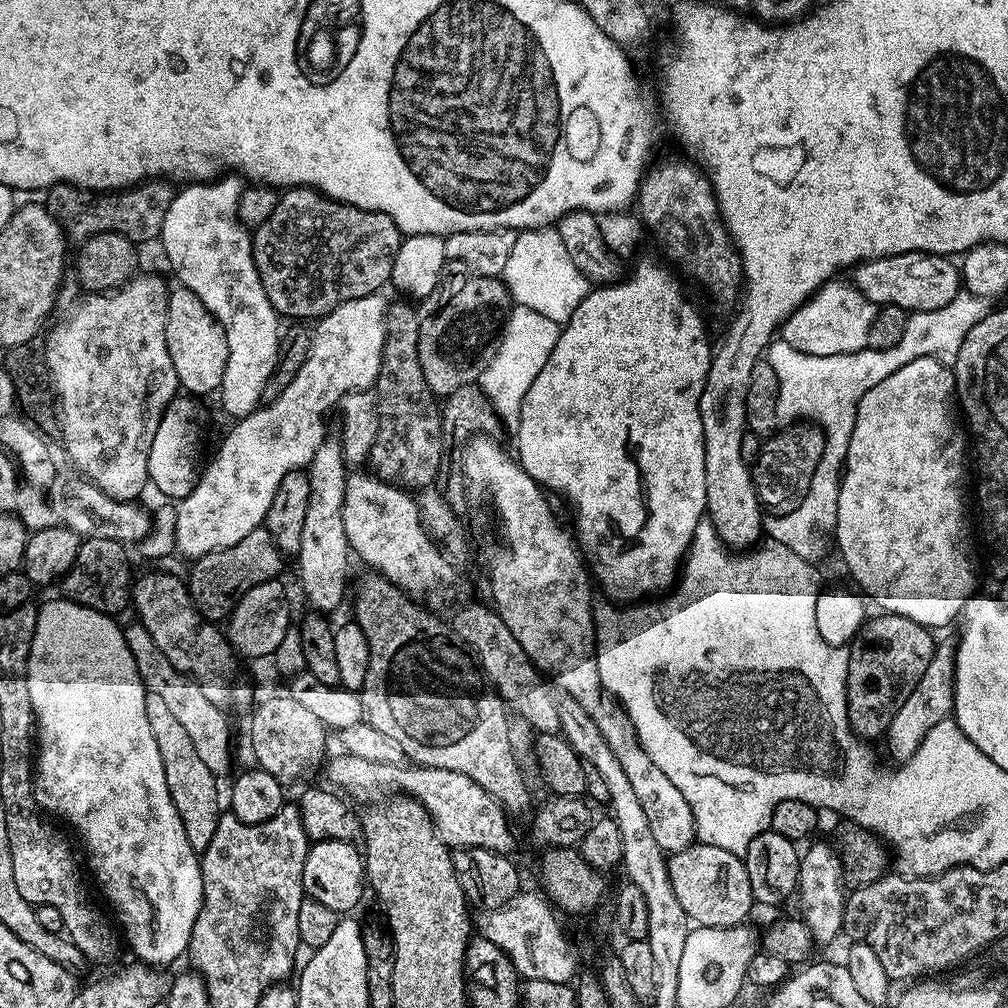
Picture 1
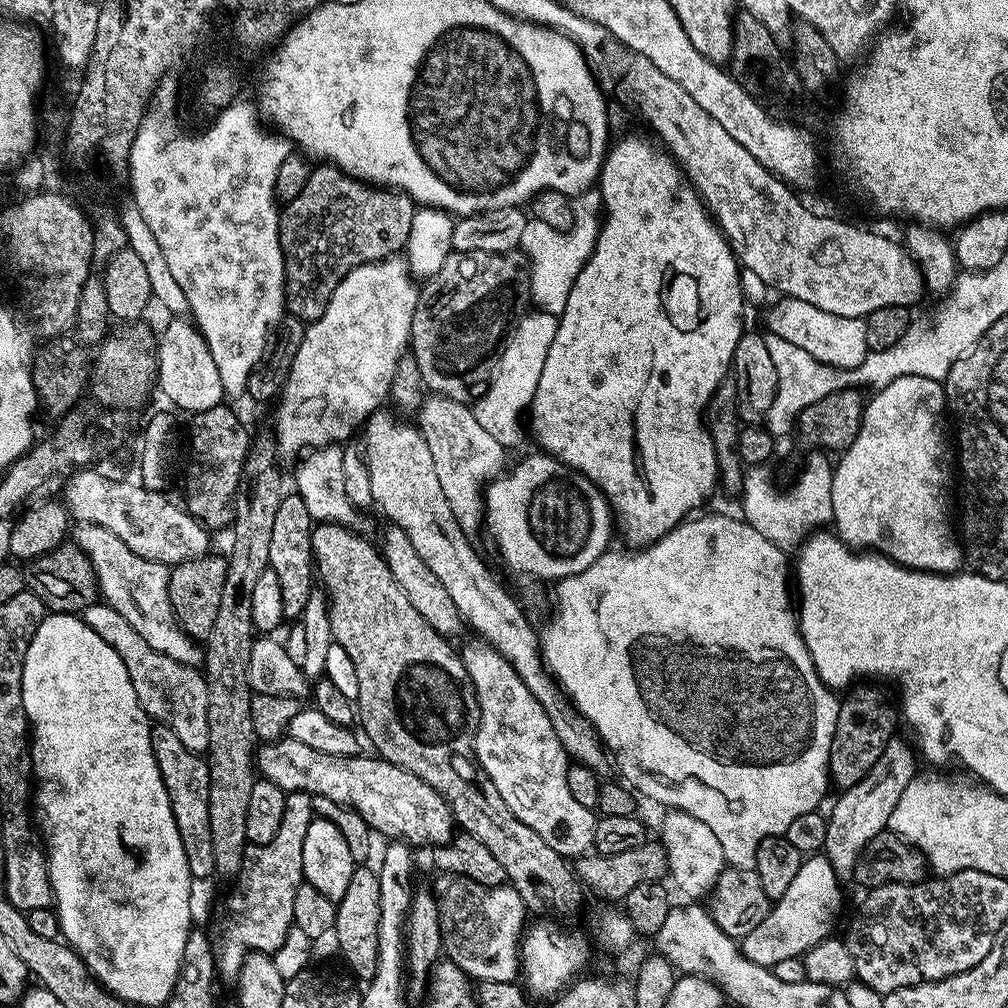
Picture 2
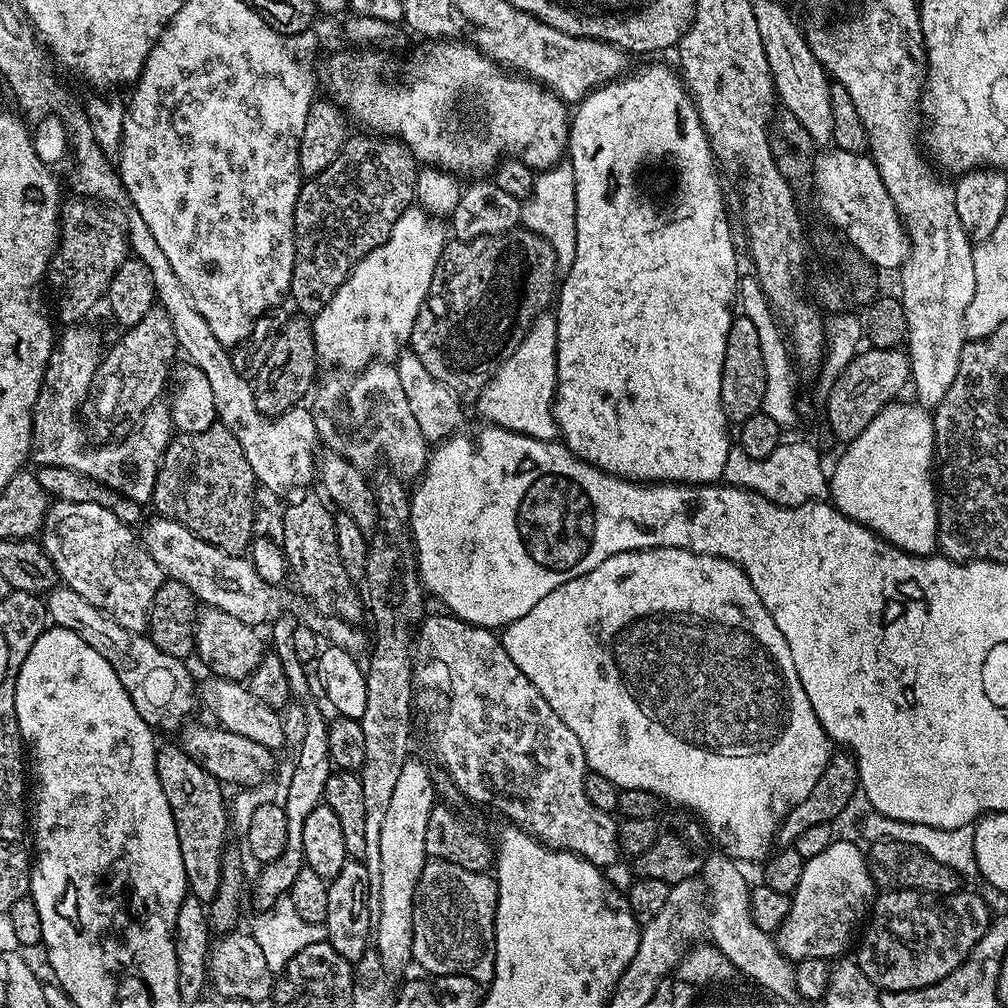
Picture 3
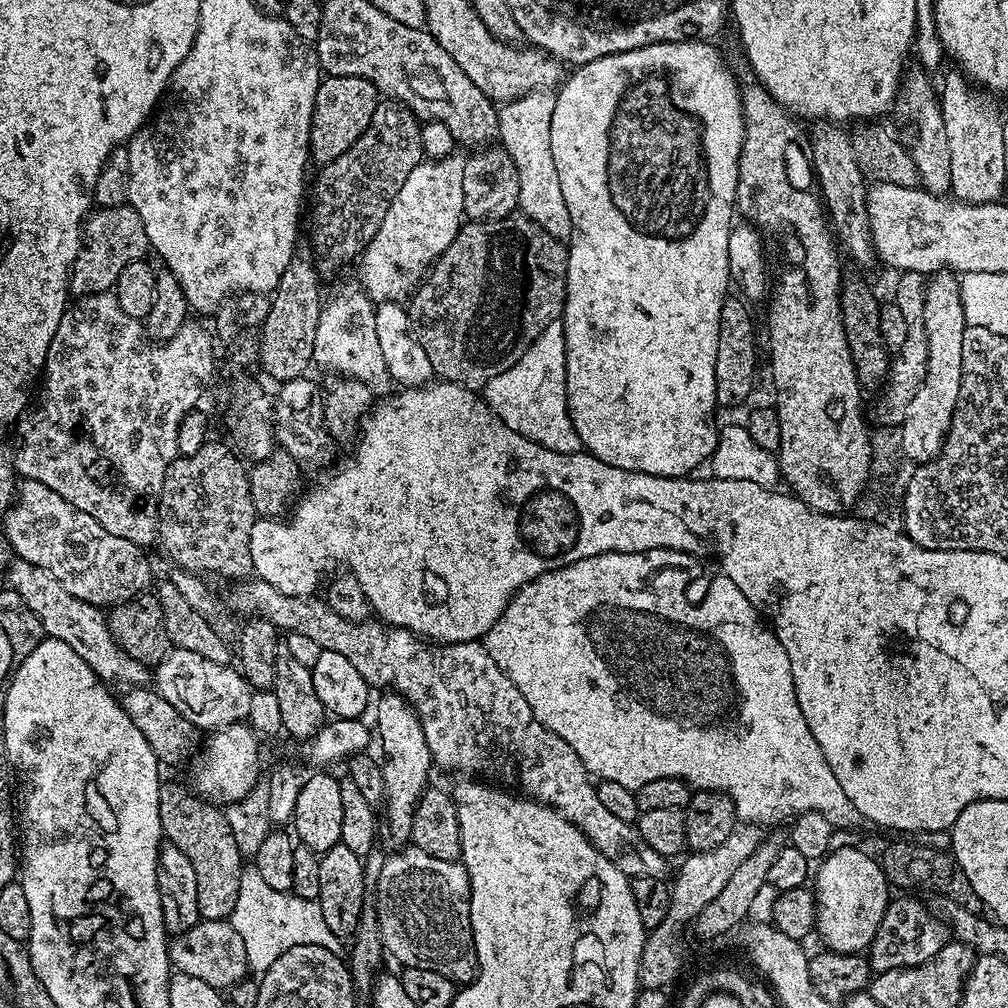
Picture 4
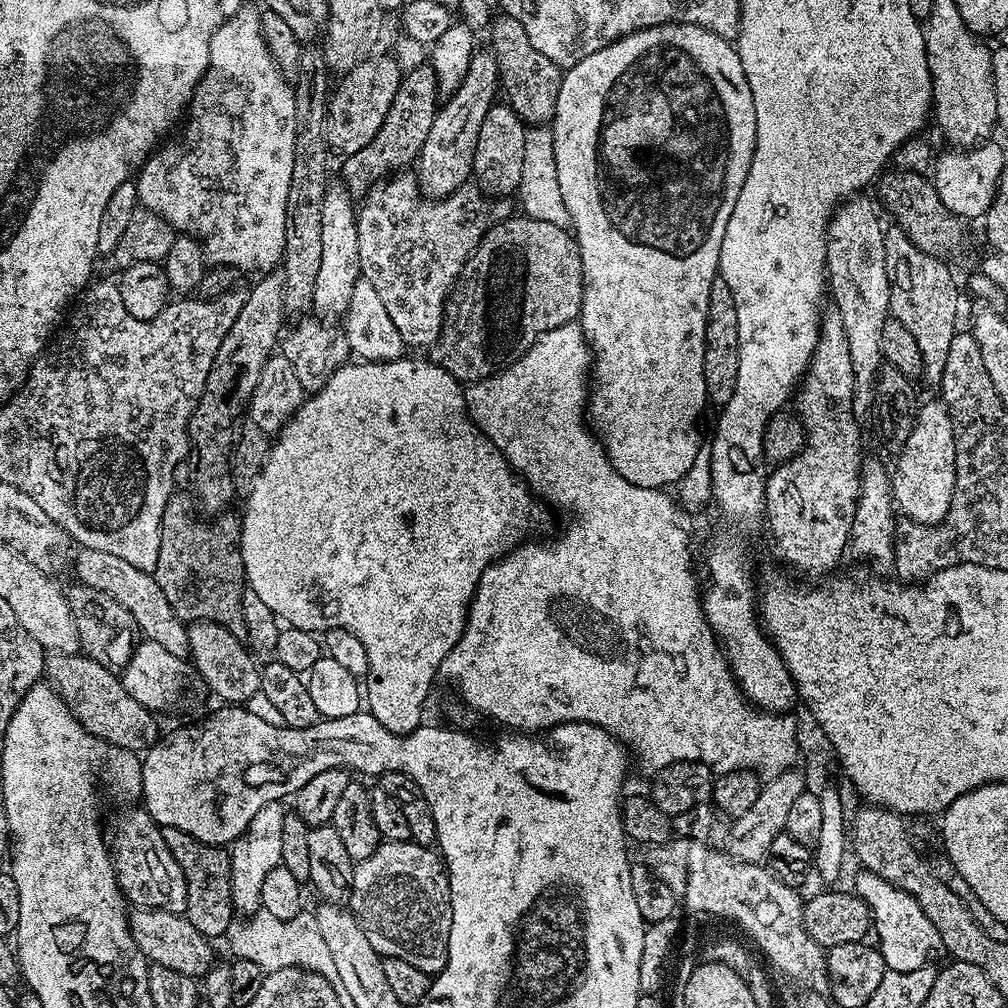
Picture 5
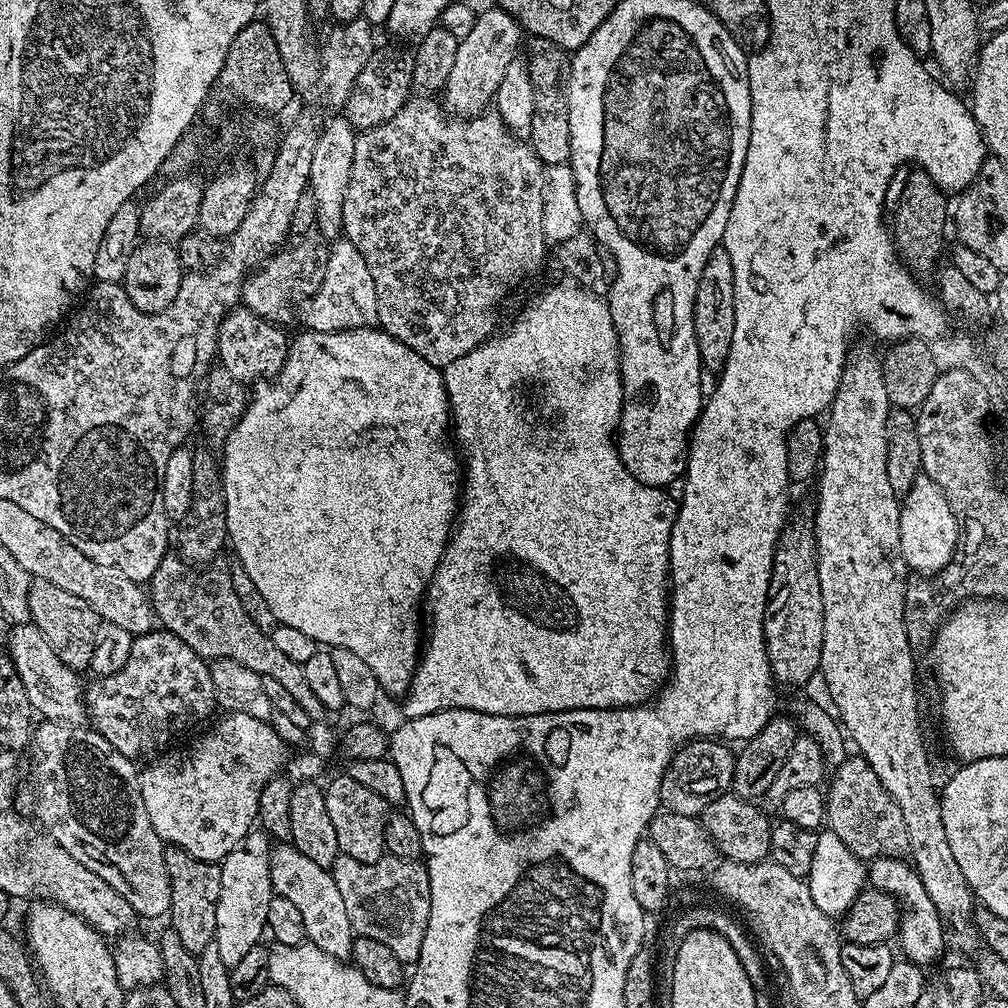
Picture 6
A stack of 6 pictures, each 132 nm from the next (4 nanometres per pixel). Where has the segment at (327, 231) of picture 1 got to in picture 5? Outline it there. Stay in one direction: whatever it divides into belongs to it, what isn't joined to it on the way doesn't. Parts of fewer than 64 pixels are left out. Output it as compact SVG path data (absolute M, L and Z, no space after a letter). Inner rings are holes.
M424 62L417 68L403 73L394 102L370 146L362 146L353 156L347 157L344 163L342 180L353 193L364 194L373 184L409 167L408 164L419 157L422 146L430 134L430 126L438 111L438 93L435 71L431 63Z

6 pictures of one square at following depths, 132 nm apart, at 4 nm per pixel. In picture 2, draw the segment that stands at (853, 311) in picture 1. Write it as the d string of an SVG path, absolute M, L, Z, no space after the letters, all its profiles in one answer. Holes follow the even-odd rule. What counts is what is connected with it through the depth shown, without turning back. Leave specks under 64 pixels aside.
M781 297L766 316L765 327L780 338L791 342L799 349L824 365L838 369L853 369L869 355L866 346L866 328L862 318L846 318L845 315L830 314L821 308L812 306L802 299Z

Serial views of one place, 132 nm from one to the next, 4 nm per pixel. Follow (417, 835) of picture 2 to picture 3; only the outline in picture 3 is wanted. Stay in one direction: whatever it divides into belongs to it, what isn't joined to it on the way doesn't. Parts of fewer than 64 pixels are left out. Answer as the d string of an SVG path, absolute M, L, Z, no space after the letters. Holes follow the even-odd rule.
M185 723L181 728L178 742L184 752L194 758L208 773L214 774L220 783L234 784L236 788L261 786L275 770L277 755L273 749L219 726L192 723Z

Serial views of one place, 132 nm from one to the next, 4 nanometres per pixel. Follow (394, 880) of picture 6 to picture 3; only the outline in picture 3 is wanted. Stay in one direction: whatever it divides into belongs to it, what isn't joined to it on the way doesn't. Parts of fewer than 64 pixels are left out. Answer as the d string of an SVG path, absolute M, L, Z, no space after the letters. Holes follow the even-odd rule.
M429 859L416 883L412 907L412 960L438 976L469 976L487 986L496 961L496 881L488 872L462 870L445 860Z

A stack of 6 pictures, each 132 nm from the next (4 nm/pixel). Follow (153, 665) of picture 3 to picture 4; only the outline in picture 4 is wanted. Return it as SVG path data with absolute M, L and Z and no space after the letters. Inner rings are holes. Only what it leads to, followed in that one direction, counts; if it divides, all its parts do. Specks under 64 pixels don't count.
M16 558L9 563L6 569L7 582L10 588L22 596L27 606L38 616L42 622L45 633L51 639L66 642L70 650L74 650L84 659L86 666L94 670L94 674L109 685L124 684L123 686L144 686L150 680L149 665L138 662L118 646L118 642L108 629L105 613L92 604L82 602L54 578L44 568L34 566L30 562Z

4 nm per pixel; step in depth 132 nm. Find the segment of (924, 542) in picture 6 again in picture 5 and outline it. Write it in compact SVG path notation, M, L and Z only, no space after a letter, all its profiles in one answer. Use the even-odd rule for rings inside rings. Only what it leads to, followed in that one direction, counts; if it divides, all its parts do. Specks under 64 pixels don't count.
M939 399L929 404L921 403L916 414L916 425L910 430L910 438L906 438L903 448L899 449L900 461L896 464L896 472L891 473L892 499L895 507L904 511L903 515L915 524L936 525L950 510L951 498L955 490L955 458L956 429L948 412L948 407Z

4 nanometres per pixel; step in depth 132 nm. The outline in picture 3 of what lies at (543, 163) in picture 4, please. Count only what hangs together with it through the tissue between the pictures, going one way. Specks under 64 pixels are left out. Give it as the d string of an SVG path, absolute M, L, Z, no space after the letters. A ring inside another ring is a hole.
M561 162L554 168L543 169L532 181L532 193L523 201L520 224L534 234L546 238L556 255L557 269L572 267L576 253L576 187L571 163Z

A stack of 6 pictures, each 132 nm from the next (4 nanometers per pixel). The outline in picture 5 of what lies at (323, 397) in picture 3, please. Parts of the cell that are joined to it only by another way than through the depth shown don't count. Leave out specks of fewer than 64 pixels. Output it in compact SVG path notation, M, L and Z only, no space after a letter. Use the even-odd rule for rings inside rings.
M331 181L323 195L321 211L321 265L312 299L313 313L320 319L336 320L348 311L353 286L361 279L361 255L358 254L356 206L343 181Z

